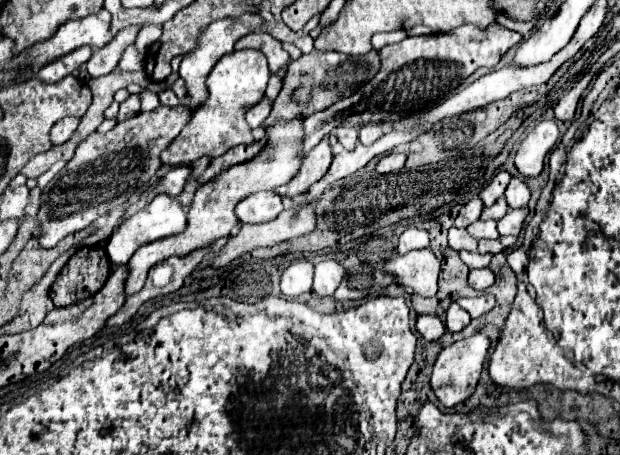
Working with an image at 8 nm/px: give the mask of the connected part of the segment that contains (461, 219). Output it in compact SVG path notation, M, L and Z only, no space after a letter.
M476 196L472 198L468 204L464 204L456 216L456 226L458 228L468 228L472 222L476 222L480 218L480 212L482 212L482 200Z

